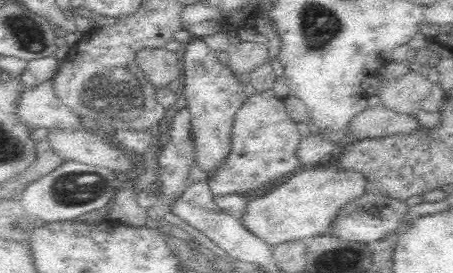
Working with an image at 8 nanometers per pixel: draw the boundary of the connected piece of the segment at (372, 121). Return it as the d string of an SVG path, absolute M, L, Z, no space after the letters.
M380 104L367 107L348 127L353 132L349 135L349 140L352 141L372 137L395 139L398 135L418 134L421 128L422 125L418 122L416 114L397 114Z

